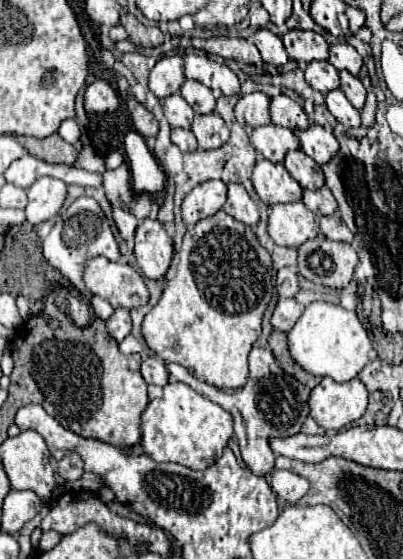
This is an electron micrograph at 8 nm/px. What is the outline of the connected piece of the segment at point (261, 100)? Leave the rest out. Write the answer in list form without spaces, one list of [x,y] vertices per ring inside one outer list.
[[[259,91],[243,95],[235,105],[235,117],[247,127],[259,127],[259,125],[271,123],[269,97]]]

